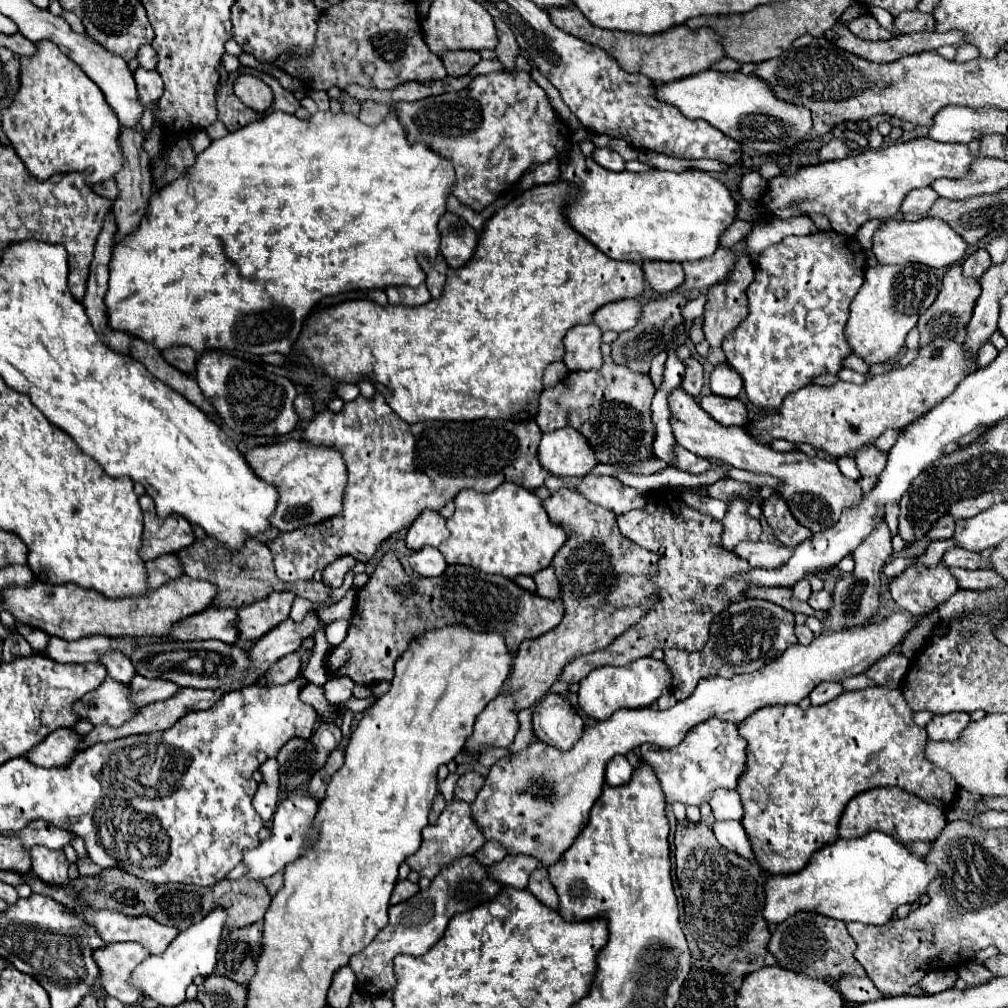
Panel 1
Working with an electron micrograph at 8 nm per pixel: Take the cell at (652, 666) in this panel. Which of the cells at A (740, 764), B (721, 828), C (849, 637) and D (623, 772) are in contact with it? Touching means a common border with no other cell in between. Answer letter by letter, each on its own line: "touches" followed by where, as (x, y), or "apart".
A: apart
B: apart
C: touches (626, 708)
D: apart

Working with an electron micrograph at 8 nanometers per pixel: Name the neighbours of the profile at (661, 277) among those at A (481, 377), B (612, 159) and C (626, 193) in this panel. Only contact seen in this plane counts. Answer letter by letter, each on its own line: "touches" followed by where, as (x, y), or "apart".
A: touches (644, 274)
B: apart
C: touches (662, 261)

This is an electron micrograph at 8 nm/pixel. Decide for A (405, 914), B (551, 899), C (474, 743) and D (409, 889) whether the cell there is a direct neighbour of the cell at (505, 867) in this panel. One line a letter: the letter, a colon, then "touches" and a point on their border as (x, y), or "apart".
A: touches (494, 877)
B: touches (530, 875)
C: apart
D: apart

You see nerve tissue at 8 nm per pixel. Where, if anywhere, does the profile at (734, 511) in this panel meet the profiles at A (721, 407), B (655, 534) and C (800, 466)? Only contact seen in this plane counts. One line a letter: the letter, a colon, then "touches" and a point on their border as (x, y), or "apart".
A: apart
B: touches (720, 539)
C: apart

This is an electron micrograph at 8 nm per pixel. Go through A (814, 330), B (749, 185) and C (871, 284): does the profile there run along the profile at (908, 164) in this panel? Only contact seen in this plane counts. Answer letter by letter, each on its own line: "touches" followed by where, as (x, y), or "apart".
A: touches (843, 234)
B: touches (765, 192)
C: apart

